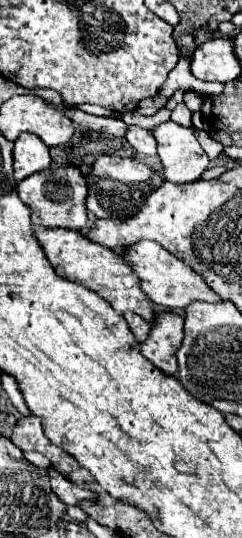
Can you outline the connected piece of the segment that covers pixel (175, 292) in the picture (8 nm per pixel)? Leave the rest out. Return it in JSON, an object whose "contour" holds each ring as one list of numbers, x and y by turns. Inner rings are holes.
{"contour":[[141,241,135,243,135,247,123,249,123,251,115,251,119,255,123,255,123,259,131,265,133,273,139,277,139,285,145,291,145,295,165,307,165,309,183,309,187,307,191,301,221,301,221,297,217,293,213,293,211,287,207,287,207,283,193,271,189,269,185,263,181,263,175,255,171,255,169,251,165,251,159,243,153,241]]}

